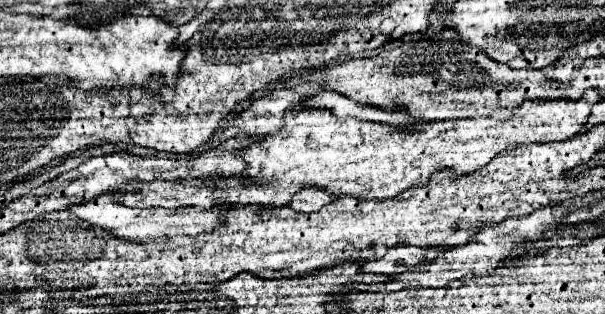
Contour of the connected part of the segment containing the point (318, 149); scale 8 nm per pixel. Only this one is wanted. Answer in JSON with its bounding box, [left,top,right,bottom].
[122,100,584,210]

